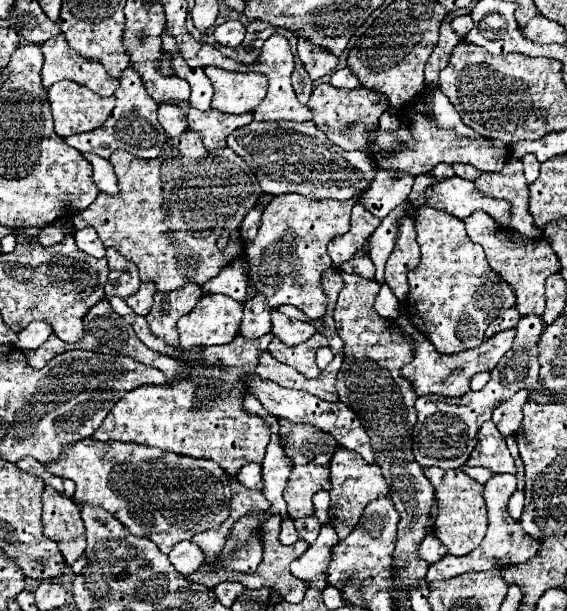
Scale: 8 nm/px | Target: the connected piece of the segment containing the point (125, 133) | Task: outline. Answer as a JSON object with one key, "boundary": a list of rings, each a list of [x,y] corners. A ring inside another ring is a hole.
{"boundary":[[[125,68],[125,72],[119,76],[115,98],[117,98],[117,104],[101,128],[93,132],[81,132],[81,134],[67,136],[65,142],[77,148],[79,152],[93,152],[101,158],[109,158],[109,152],[117,148],[123,148],[129,154],[139,156],[139,158],[157,158],[159,152],[163,150],[163,144],[167,142],[167,136],[157,120],[157,102],[153,102],[147,96],[141,84],[141,78],[137,76],[137,72],[133,72],[133,68]]]}

